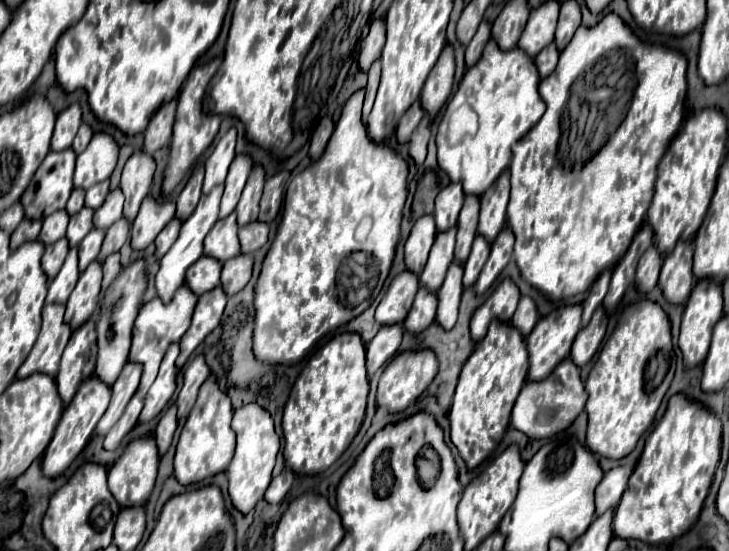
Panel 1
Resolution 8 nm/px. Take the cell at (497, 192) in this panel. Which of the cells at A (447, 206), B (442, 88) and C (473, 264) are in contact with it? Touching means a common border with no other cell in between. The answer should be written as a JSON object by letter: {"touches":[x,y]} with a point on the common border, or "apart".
{"A":"apart","B":"apart","C":{"touches":[484,238]}}

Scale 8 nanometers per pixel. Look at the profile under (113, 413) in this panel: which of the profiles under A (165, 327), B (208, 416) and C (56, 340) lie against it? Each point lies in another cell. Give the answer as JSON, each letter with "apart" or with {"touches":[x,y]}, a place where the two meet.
{"A":{"touches":[140,375]},"B":"apart","C":"apart"}

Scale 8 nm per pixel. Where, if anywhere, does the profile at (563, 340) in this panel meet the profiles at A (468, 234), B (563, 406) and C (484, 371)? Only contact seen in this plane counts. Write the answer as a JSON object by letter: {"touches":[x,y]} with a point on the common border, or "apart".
{"A":"apart","B":{"touches":[548,375]},"C":{"touches":[528,358]}}

